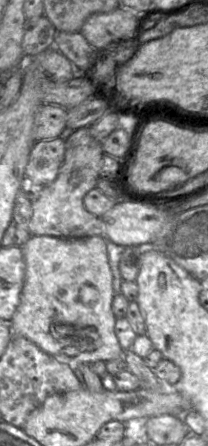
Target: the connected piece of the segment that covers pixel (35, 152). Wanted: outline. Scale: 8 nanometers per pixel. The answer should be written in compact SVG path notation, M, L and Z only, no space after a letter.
M64 137L35 142L25 169L26 177L42 186L51 184L58 176L64 153Z

